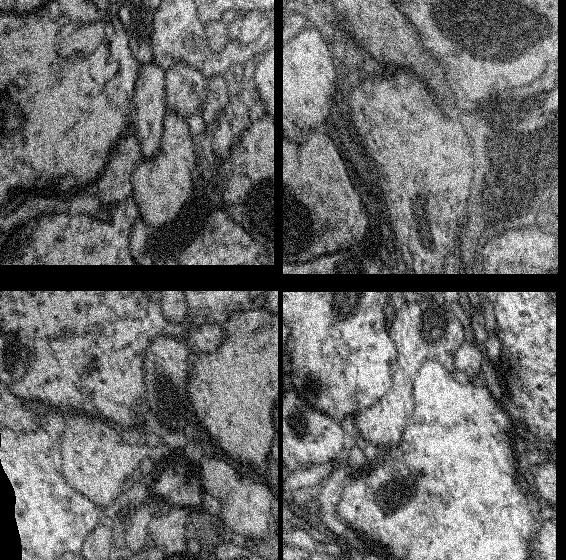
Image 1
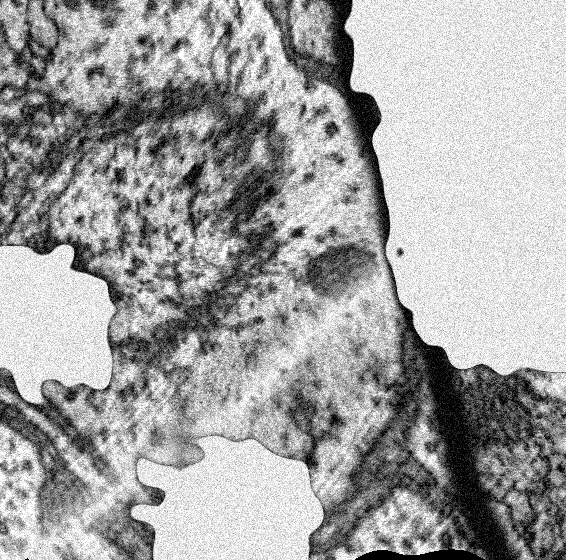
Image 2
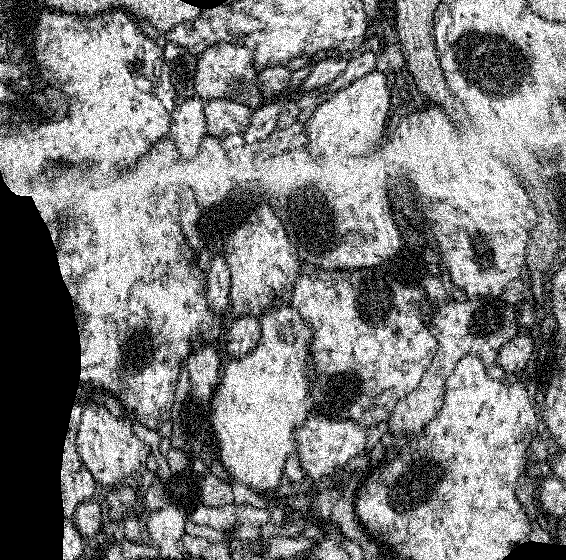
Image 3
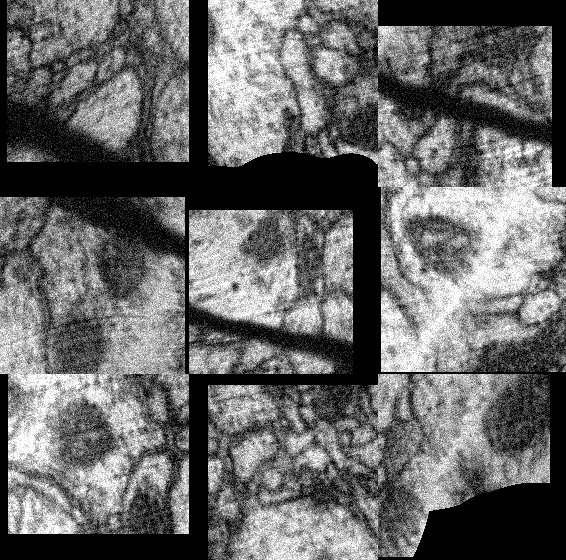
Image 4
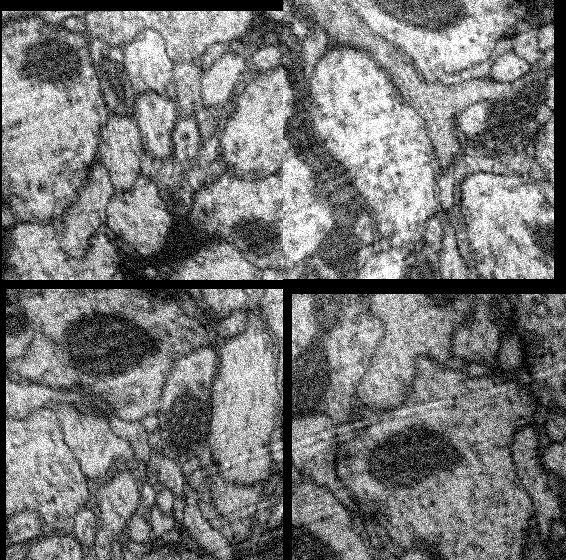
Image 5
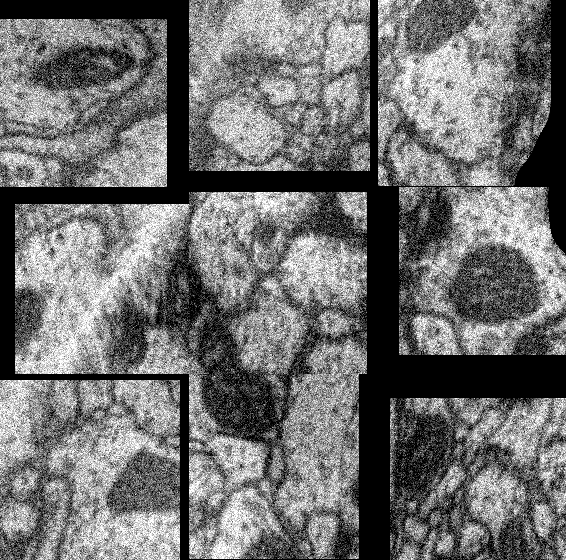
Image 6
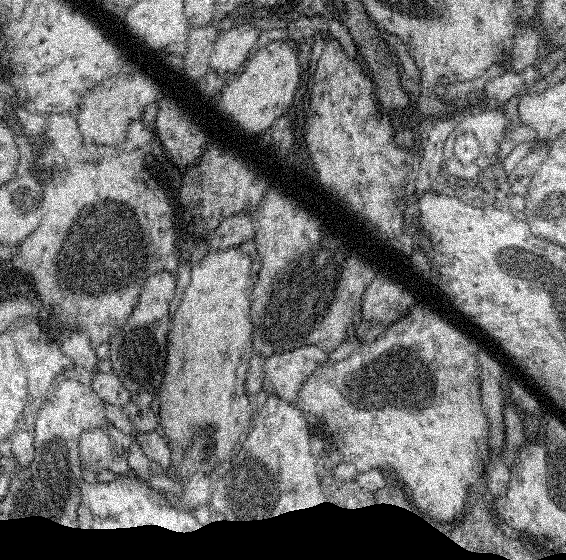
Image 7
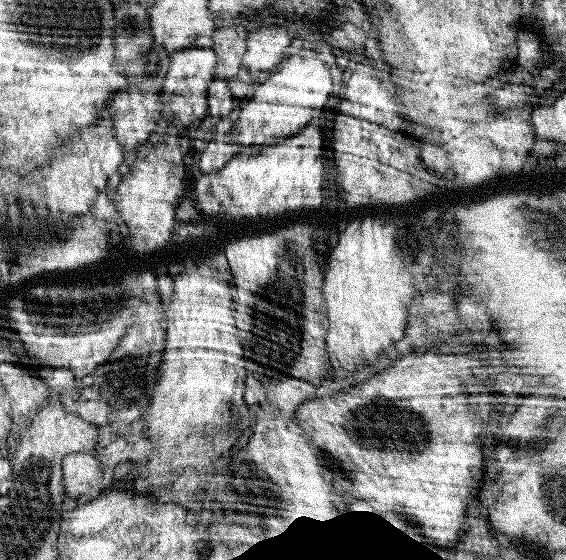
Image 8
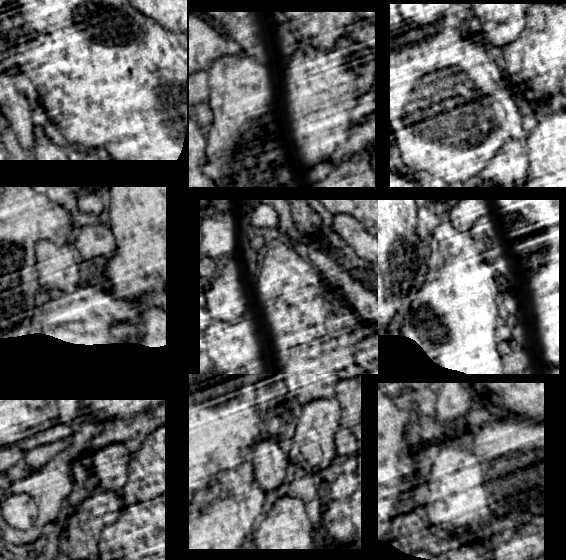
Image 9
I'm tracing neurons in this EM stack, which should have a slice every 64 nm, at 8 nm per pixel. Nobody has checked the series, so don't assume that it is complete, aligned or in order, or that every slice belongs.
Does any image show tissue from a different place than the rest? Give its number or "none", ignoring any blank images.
2

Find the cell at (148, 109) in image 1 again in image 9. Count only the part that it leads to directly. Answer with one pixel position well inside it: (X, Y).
(271, 463)

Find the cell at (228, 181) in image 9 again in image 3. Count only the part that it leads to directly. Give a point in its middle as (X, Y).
(374, 352)

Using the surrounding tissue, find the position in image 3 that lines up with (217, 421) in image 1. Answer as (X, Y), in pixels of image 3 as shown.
(233, 435)

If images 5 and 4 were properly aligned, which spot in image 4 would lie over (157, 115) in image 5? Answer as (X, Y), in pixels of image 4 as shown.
(344, 319)

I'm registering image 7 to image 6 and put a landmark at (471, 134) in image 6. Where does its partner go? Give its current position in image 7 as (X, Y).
(61, 86)

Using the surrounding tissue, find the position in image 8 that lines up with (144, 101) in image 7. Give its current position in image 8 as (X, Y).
(108, 168)

